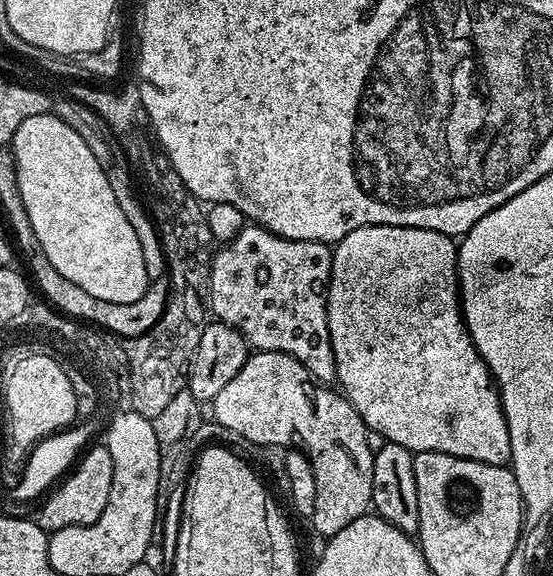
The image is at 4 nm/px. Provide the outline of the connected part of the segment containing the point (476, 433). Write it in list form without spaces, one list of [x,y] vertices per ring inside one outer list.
[[[361,226],[344,236],[333,247],[330,260],[330,284],[326,292],[326,319],[330,343],[336,364],[336,382],[341,393],[356,408],[364,420],[367,431],[377,437],[400,444],[412,452],[435,450],[441,454],[460,456],[493,466],[506,466],[512,456],[512,440],[502,410],[502,395],[498,393],[495,379],[486,362],[474,346],[472,336],[462,317],[462,300],[458,289],[458,246],[449,234],[411,226]]]

